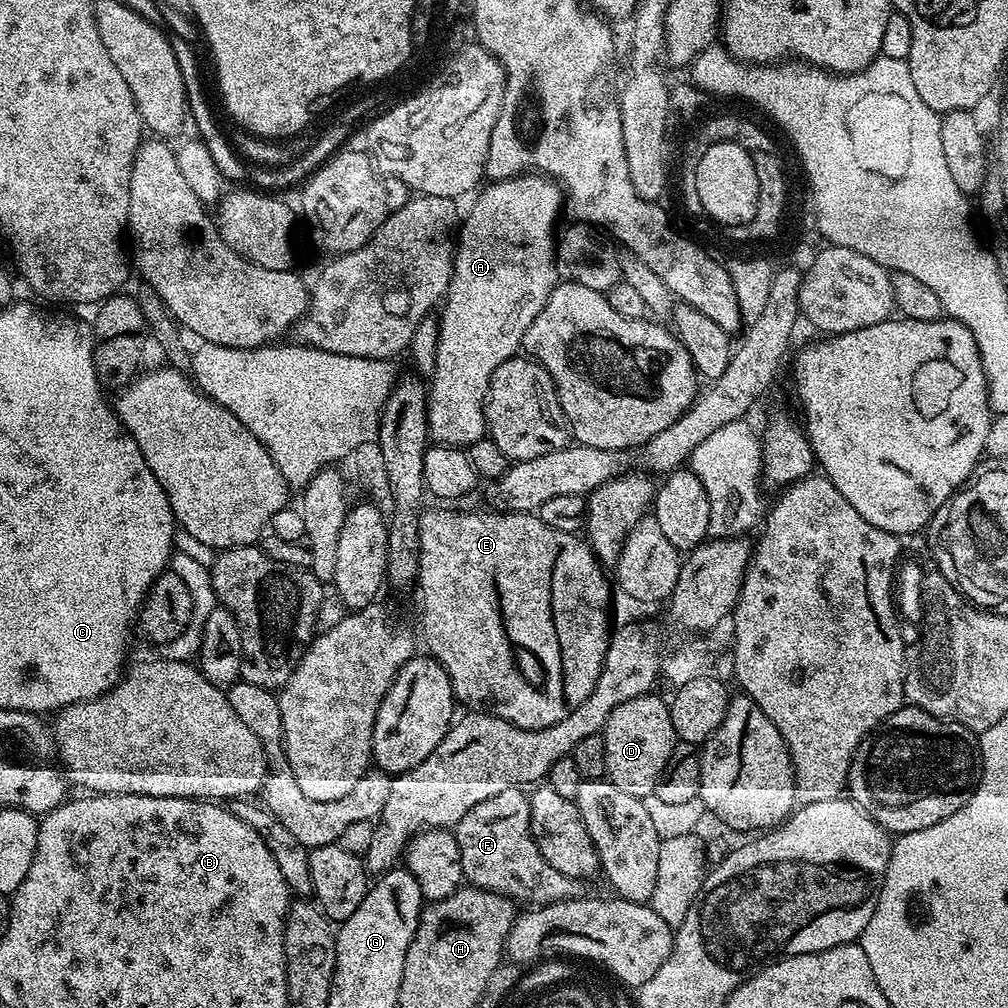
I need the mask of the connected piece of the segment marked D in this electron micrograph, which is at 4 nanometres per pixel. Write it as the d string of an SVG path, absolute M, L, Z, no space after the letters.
M656 694L630 698L630 702L622 702L614 714L610 714L602 735L606 746L607 779L618 786L618 790L626 790L626 794L651 797L678 743L668 704L660 701Z

